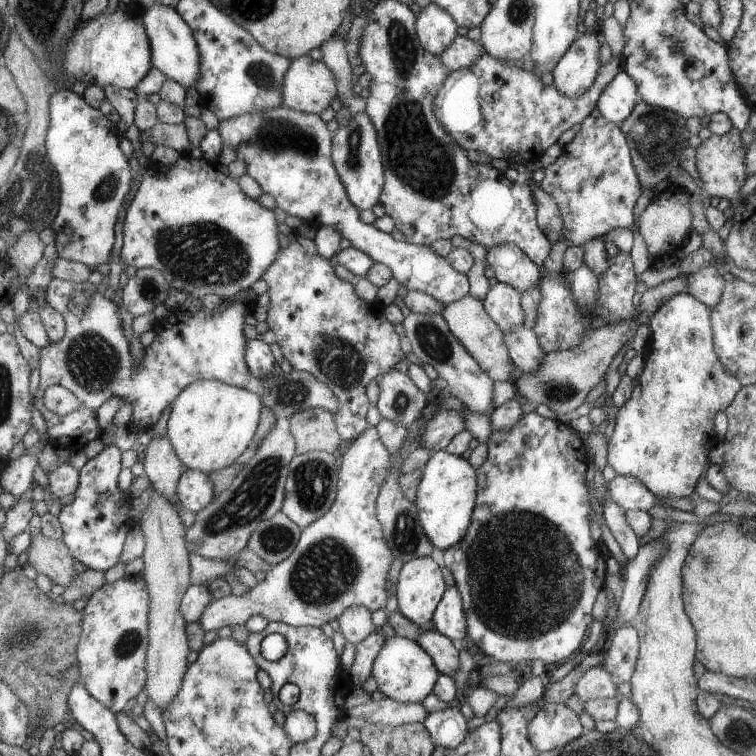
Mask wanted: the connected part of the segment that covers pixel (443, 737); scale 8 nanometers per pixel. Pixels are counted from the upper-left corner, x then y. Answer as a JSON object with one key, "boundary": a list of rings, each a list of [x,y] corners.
{"boundary":[[[445,706],[442,709],[427,713],[422,725],[428,731],[433,746],[453,750],[465,736],[465,718],[459,708]]]}

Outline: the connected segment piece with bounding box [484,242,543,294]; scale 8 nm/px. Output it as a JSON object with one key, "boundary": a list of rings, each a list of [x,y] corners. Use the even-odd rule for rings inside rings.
{"boundary":[[[511,242],[486,248],[484,260],[493,270],[498,283],[515,288],[519,294],[523,294],[531,286],[537,287],[543,275],[532,259],[527,258]]]}

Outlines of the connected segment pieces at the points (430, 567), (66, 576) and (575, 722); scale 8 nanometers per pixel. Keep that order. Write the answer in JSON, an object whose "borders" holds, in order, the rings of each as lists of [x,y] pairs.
{"borders":[[[[428,556],[404,562],[395,586],[398,611],[420,628],[433,616],[445,590],[441,569]]],[[[41,533],[30,536],[31,540],[25,549],[27,551],[26,566],[31,566],[38,574],[44,574],[53,582],[63,587],[69,586],[75,572],[75,559],[61,540],[47,538]]],[[[545,702],[528,724],[529,742],[537,753],[561,748],[584,731],[577,714],[565,704],[553,702]]]]}

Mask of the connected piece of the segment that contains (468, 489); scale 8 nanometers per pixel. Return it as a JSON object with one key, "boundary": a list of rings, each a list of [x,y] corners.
{"boundary":[[[444,449],[433,451],[422,468],[414,500],[421,528],[433,548],[448,549],[465,536],[472,521],[472,509],[476,506],[476,470],[461,456],[449,454]]]}

